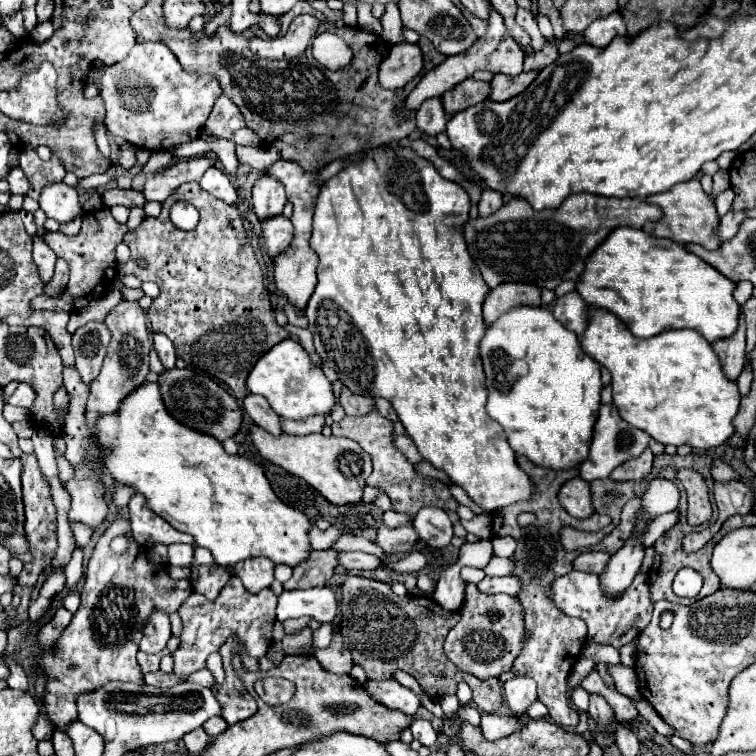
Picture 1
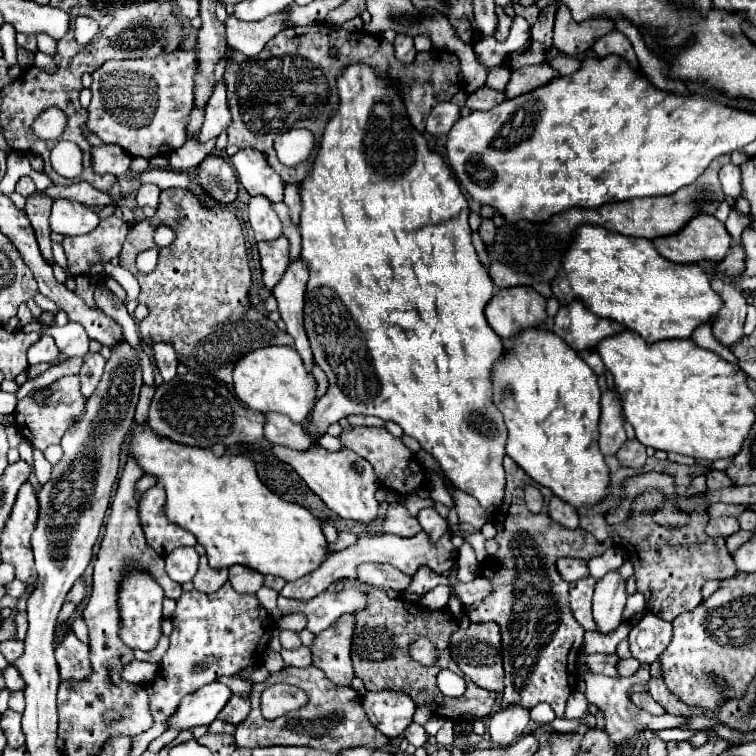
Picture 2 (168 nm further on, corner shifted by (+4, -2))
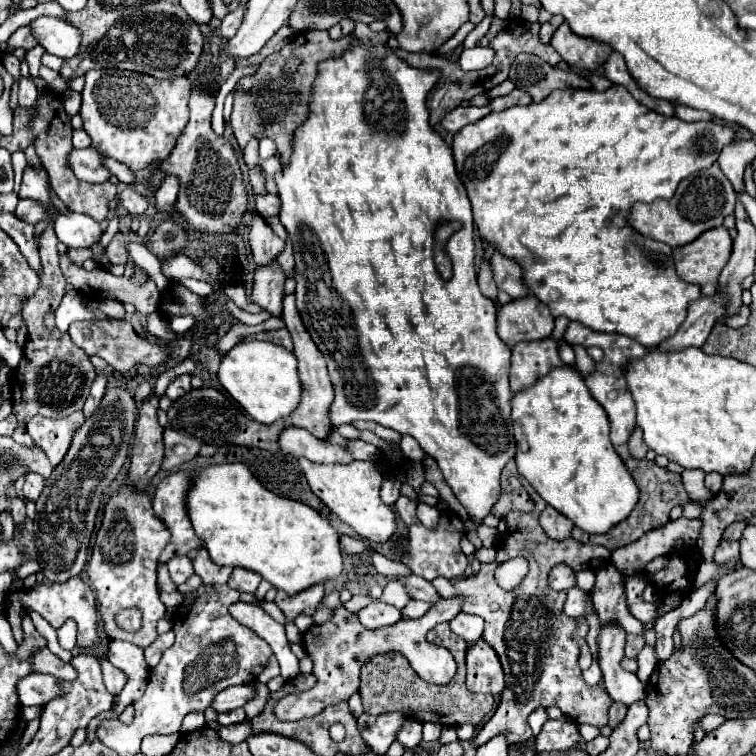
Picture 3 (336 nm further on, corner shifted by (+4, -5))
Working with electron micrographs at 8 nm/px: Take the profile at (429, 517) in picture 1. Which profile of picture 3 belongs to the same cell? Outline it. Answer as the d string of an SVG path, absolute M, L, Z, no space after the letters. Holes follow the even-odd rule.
M418 503L418 519L420 519L428 529L434 529L434 527L436 527L438 517L440 517L438 507L432 507L432 505L426 505L426 503Z

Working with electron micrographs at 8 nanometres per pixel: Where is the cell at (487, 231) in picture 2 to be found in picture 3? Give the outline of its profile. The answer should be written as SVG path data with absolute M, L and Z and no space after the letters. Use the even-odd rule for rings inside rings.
M494 253L490 263L492 263L492 273L494 273L496 287L500 291L506 291L514 299L522 298L529 294L522 281L522 271L516 265L516 261L504 259L500 253Z

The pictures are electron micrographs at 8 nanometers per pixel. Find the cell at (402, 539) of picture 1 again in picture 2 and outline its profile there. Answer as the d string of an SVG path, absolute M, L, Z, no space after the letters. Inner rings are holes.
M390 504L386 510L386 516L382 520L382 530L384 534L394 534L394 536L402 536L402 538L410 538L414 534L418 534L422 528L416 522L414 516L410 516L406 512L406 508L402 504Z

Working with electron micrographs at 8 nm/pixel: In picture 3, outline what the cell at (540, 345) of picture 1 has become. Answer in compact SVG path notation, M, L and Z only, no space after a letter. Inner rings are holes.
M554 369L534 387L512 397L518 473L534 491L576 527L590 535L608 533L638 503L638 487L610 443L610 421L588 395L578 371Z

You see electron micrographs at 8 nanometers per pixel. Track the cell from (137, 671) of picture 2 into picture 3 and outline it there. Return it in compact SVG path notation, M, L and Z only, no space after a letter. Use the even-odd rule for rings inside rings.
M100 657L100 663L102 663L102 669L104 669L104 683L106 683L106 689L112 693L112 695L118 695L122 691L122 687L126 685L126 677L120 669L116 669L106 657Z

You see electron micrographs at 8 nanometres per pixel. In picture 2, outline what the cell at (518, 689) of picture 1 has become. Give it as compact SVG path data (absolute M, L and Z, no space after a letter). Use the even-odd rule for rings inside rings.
M510 704L500 708L490 718L488 732L496 746L508 746L526 732L528 724L530 724L530 712L520 704Z

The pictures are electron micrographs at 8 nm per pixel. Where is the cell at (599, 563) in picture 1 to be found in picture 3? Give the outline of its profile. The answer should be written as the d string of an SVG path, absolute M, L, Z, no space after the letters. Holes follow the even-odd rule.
M558 565L556 569L552 569L552 573L548 575L548 585L554 589L554 591L568 591L576 585L576 579L574 579L574 571L568 569L568 565Z

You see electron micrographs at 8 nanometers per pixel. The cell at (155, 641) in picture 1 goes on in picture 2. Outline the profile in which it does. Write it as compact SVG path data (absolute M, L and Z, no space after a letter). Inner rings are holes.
M132 568L128 572L128 576L124 578L124 582L120 586L120 618L122 618L120 638L132 650L150 652L156 648L156 644L162 636L162 598L164 598L162 588L144 570Z

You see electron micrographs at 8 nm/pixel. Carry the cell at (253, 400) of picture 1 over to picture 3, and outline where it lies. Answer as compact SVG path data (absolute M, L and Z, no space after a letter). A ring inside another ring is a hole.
M288 425L280 435L280 449L294 457L306 457L314 463L350 463L354 457L340 445L320 441L306 429L296 429Z

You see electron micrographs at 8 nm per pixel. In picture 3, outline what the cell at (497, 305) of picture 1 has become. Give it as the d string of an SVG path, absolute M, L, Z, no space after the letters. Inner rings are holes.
M524 297L502 305L498 311L498 333L508 347L520 341L536 341L552 335L554 317L548 305L536 297Z

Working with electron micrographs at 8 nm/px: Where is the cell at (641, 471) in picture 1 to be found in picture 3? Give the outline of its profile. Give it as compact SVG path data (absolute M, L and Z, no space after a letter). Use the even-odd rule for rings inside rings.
M636 427L634 433L632 433L632 437L628 439L628 449L630 449L632 457L636 457L636 459L644 459L644 457L646 457L648 445L646 445L644 439L642 439L642 429L640 429L640 427Z

